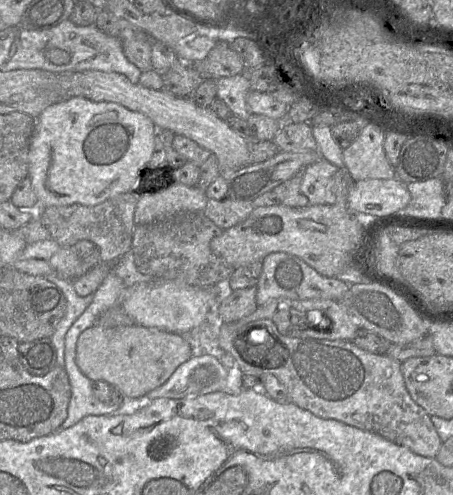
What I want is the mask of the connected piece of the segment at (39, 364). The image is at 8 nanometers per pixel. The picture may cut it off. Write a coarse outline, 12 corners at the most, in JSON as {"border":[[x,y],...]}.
{"border":[[50,337],[19,343],[17,359],[36,376],[57,366]]}

